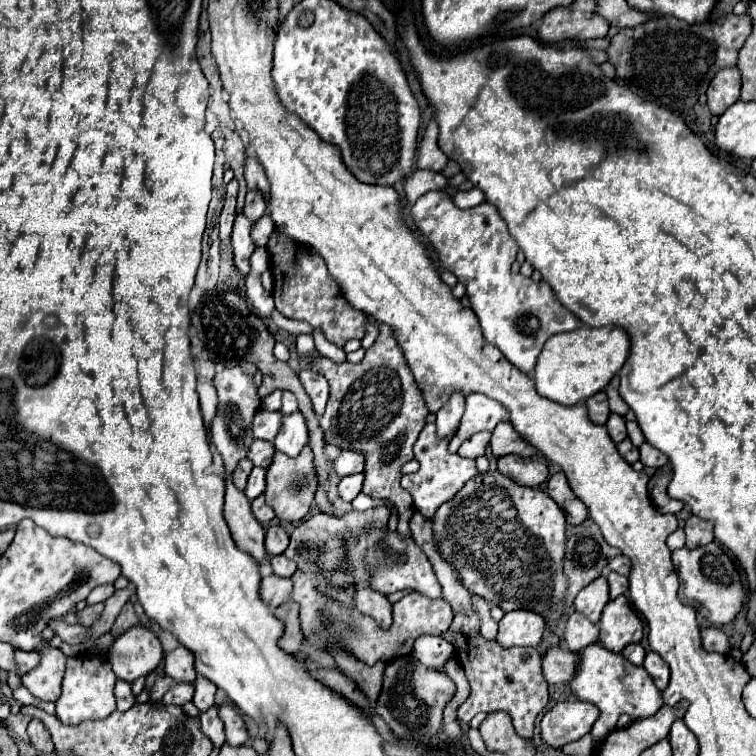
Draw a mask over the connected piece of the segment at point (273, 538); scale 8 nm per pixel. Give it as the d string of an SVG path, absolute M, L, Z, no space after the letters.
M280 525L270 527L268 533L266 533L266 551L268 551L268 555L270 557L272 555L280 555L280 553L284 553L286 547L288 547L288 535L286 535L286 531Z

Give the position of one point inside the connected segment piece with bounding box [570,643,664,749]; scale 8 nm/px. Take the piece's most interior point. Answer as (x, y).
(618, 688)

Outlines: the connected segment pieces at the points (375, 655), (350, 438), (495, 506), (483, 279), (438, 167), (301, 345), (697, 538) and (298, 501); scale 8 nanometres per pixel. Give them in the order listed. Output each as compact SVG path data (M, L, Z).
M296 571L290 579L294 583L290 599L300 605L300 625L308 643L314 649L340 647L366 665L374 665L376 661L388 663L392 659L406 657L412 653L412 643L420 635L442 635L452 623L452 607L448 601L428 599L420 593L410 593L402 597L398 603L394 603L394 623L390 629L372 629L370 617L358 611L350 611L338 599L334 601L326 593L320 593L312 575Z
M378 325L378 331L378 339L370 349L366 349L364 359L356 365L348 361L334 363L322 355L314 357L318 373L330 383L330 399L320 419L320 427L326 443L364 453L366 481L362 491L372 499L388 499L394 503L399 513L398 533L402 537L412 537L409 529L410 517L414 513L412 497L400 487L400 467L414 457L412 447L426 425L430 411L404 359L404 353L392 335L392 327Z
M498 471L472 479L434 517L440 553L456 569L470 593L496 603L504 611L536 611L558 635L564 631L564 621L568 621L568 611L564 609L566 577L562 573L564 533L564 511L548 493L522 487Z
M428 191L412 205L410 215L436 249L442 269L452 271L466 285L466 295L480 321L484 339L498 347L522 373L534 371L536 357L548 337L578 327L578 319L558 303L546 281L534 282L510 271L518 245L494 205L482 203L472 209L458 209L444 191Z
M432 119L424 131L422 143L418 145L418 155L416 155L416 167L418 169L442 171L444 165L448 163L448 157L440 151L436 139L438 139L438 127L436 127L436 121Z
M298 335L296 349L298 349L300 355L304 355L304 357L312 357L312 355L316 353L316 347L314 347L314 339L312 339L312 335Z
M692 515L688 521L686 521L686 547L688 549L696 549L700 545L708 545L714 541L714 531L712 531L712 523L710 521L704 521L696 515Z
M308 445L300 451L298 457L288 457L280 451L274 453L272 465L266 471L264 497L266 497L268 505L276 511L276 517L280 521L296 523L312 509L312 503L314 503L314 477L316 477L312 461L314 461L314 457L312 457L312 451L310 451Z

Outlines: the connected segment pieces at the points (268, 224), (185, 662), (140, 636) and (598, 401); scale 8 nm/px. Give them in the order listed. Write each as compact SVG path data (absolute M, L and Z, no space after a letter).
M264 215L262 219L258 219L254 223L254 227L252 227L252 239L254 239L254 243L258 247L266 247L270 235L274 233L274 229L276 229L276 225L274 225L274 221L268 215Z
M176 647L172 653L166 655L166 675L172 677L174 681L186 681L192 683L196 679L196 669L194 669L194 655L186 647Z
M132 627L108 649L108 659L118 679L136 681L152 673L164 659L160 639L148 627Z
M598 391L596 395L592 395L586 401L586 407L588 407L588 415L590 415L592 423L596 423L596 425L606 423L608 415L610 415L610 407L608 407L608 397L604 391Z

